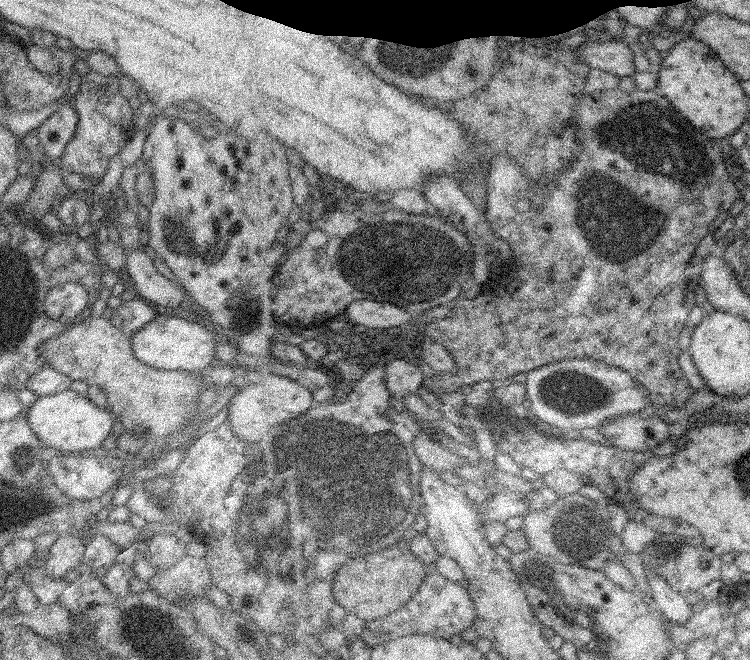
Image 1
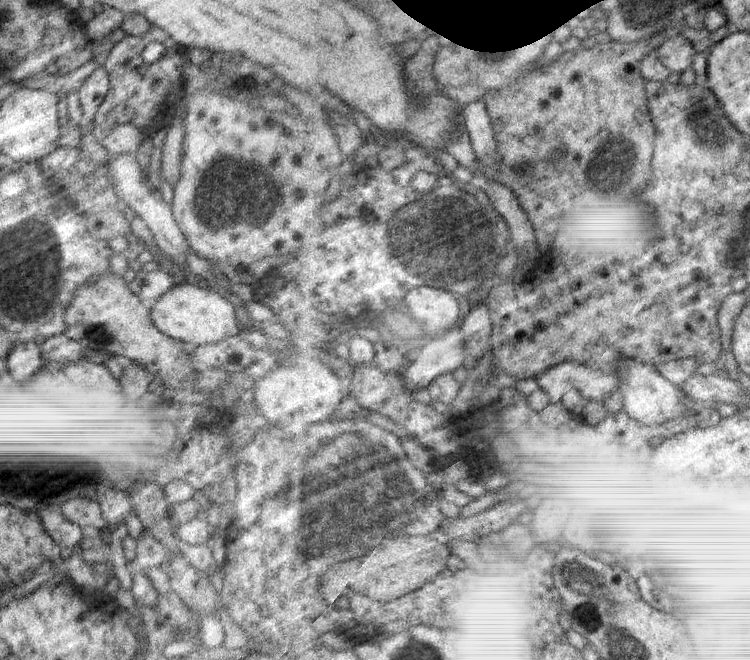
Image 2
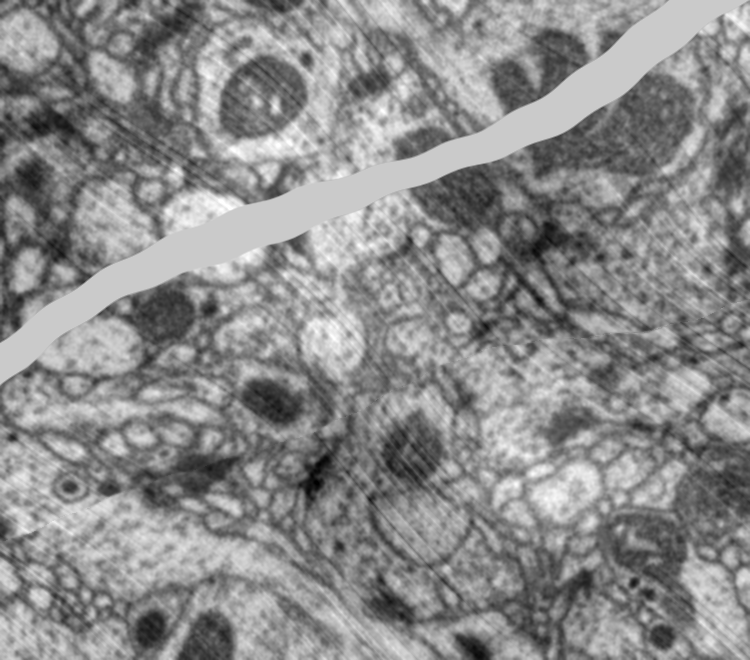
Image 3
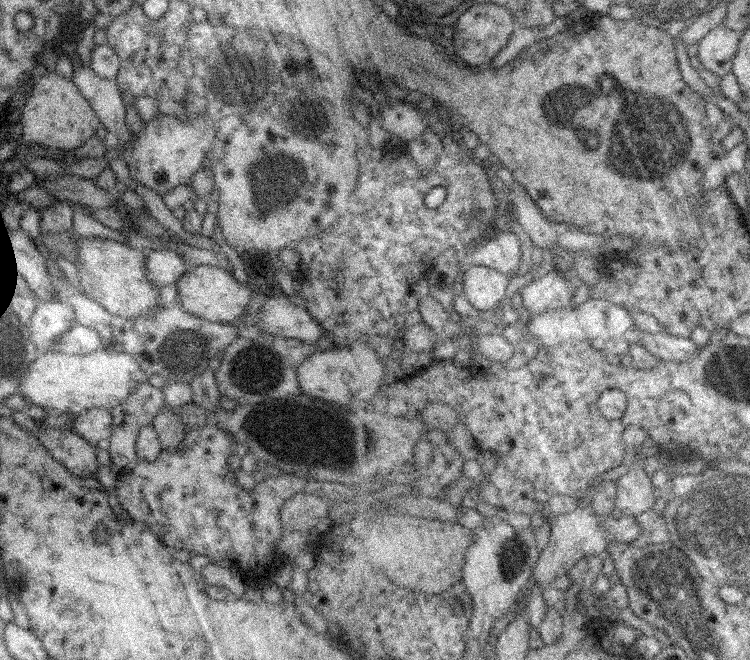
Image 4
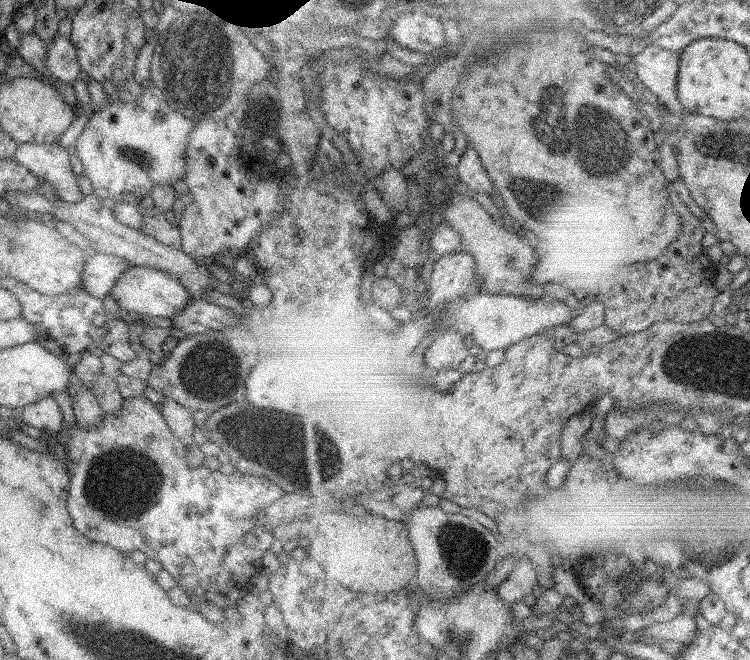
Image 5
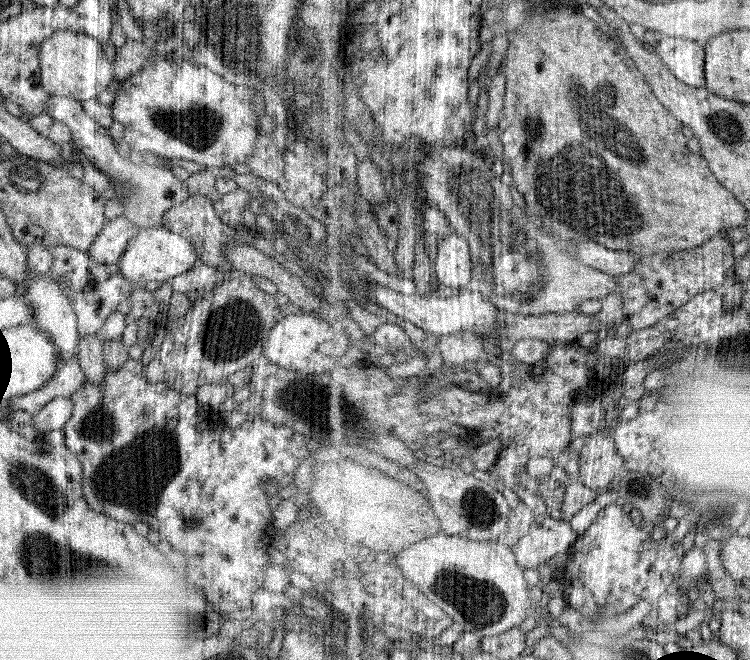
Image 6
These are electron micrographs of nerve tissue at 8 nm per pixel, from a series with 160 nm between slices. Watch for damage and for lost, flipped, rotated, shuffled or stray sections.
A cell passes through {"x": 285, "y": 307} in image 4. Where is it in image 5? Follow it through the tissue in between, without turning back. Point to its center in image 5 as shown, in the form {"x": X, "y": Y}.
{"x": 199, "y": 316}

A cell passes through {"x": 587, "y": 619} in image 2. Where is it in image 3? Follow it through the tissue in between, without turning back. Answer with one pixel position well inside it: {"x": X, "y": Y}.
{"x": 653, "y": 556}

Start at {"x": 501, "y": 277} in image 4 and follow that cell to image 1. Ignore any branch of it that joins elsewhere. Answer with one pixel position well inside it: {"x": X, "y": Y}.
{"x": 377, "y": 316}

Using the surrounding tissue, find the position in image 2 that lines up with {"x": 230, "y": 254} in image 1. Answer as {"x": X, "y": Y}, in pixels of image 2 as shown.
{"x": 274, "y": 217}

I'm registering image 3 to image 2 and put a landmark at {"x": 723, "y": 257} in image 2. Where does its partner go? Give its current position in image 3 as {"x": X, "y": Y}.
{"x": 722, "y": 236}

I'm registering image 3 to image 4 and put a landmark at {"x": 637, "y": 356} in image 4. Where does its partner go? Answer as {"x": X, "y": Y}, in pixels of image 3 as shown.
{"x": 636, "y": 340}

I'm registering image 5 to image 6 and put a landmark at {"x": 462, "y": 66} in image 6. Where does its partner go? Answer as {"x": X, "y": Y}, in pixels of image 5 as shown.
{"x": 430, "y": 107}

